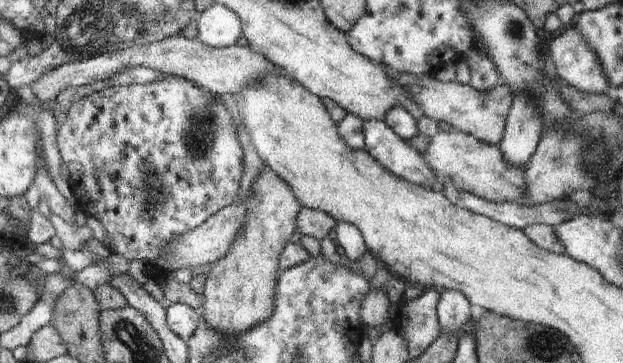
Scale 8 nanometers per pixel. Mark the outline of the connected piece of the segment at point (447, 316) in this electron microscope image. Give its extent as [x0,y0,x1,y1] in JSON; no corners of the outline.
[437,291,471,335]

